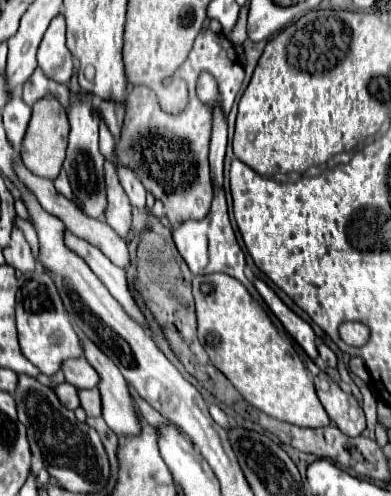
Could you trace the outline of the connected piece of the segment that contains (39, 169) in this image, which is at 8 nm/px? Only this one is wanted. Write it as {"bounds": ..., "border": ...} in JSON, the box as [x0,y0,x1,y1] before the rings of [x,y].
{"bounds":[20,97,70,179],"border":[[[44,97],[34,103],[32,107],[32,119],[20,149],[22,163],[36,175],[46,177],[46,179],[56,179],[56,175],[62,169],[64,157],[66,157],[66,147],[68,147],[68,133],[70,133],[70,121],[66,109],[58,103],[54,97]]]}

